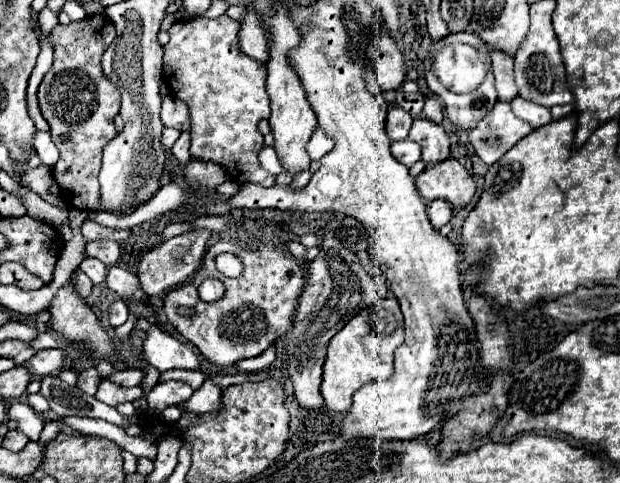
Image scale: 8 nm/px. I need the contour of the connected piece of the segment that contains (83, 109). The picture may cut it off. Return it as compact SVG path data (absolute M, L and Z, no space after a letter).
M87 16L69 26L57 24L51 34L55 62L39 86L39 108L49 124L51 138L59 148L59 162L53 166L53 178L63 188L61 196L71 208L101 210L101 192L97 174L101 170L103 146L117 136L113 118L119 114L121 94L101 72L101 54L113 42L115 28L101 16Z

